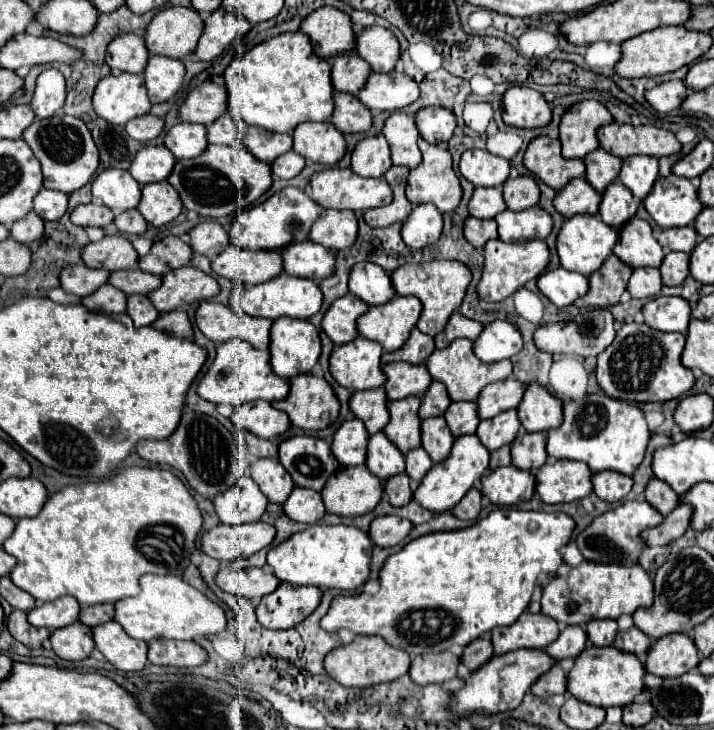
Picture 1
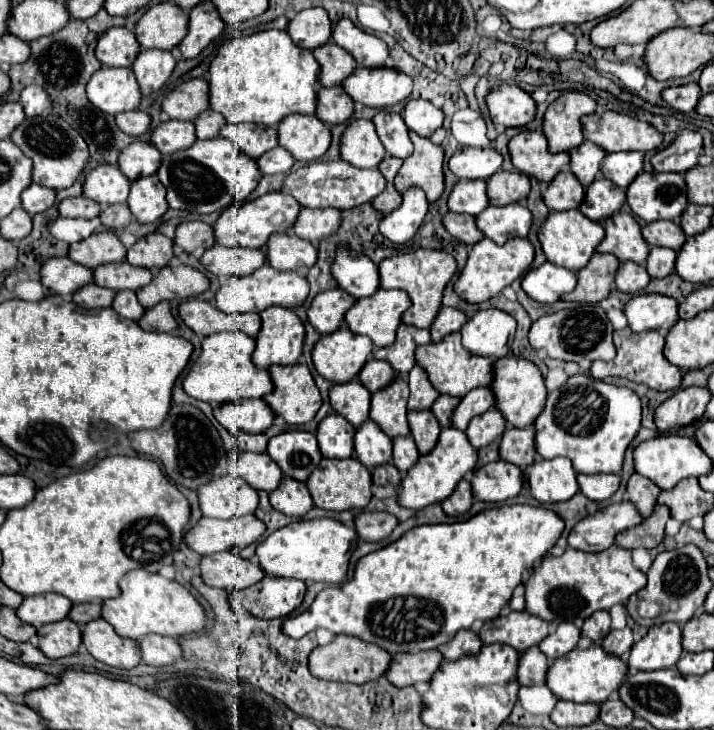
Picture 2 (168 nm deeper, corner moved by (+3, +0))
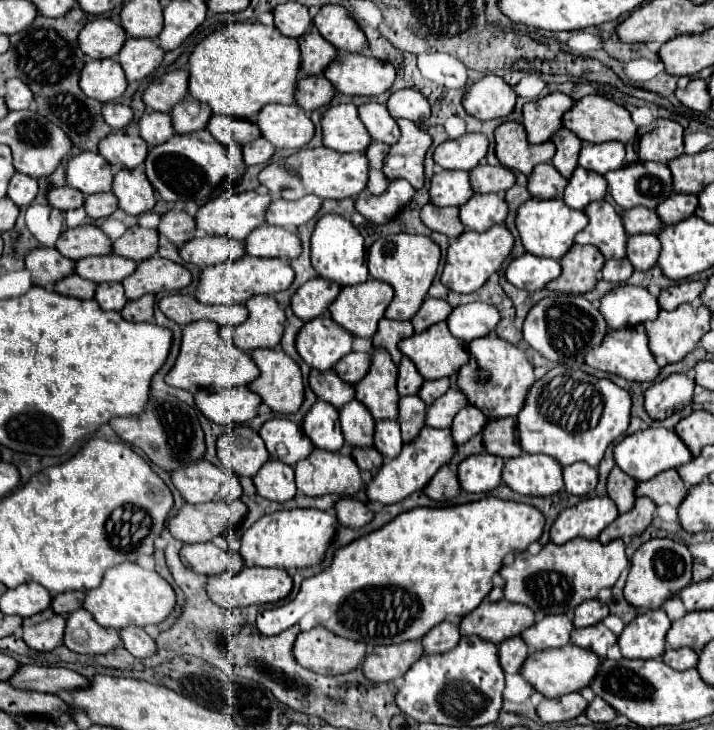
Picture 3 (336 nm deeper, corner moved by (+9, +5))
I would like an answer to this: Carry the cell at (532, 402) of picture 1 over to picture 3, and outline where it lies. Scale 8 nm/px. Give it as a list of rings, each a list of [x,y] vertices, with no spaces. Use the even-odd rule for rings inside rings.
[[[490,335],[468,343],[470,363],[458,371],[458,387],[466,393],[468,401],[478,407],[488,419],[516,417],[522,411],[526,395],[534,385],[534,369],[526,355],[512,343]]]

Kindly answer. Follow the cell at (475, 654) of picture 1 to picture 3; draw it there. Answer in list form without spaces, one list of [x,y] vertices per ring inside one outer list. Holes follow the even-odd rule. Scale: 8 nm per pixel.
[[[440,623],[436,625],[424,639],[422,645],[426,649],[426,655],[434,655],[434,653],[446,653],[450,649],[454,649],[458,645],[460,639],[460,631],[454,623]]]

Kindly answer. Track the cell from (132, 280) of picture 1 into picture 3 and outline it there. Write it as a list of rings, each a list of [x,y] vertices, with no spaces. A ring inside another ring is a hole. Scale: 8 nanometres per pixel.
[[[114,253],[102,257],[84,257],[76,261],[76,273],[94,283],[112,283],[122,281],[136,271],[136,263]]]

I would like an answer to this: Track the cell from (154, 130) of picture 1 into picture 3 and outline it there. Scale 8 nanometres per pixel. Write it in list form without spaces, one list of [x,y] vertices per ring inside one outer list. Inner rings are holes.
[[[106,103],[102,107],[102,115],[104,115],[104,121],[112,129],[126,129],[134,119],[132,109],[128,105],[122,105],[122,103]]]

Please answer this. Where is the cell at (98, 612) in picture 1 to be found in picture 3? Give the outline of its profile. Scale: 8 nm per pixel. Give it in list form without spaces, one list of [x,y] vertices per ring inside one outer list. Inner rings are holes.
[[[70,591],[70,593],[54,595],[54,599],[52,599],[52,609],[54,609],[58,615],[70,615],[72,611],[76,611],[76,609],[82,607],[84,597],[86,597],[86,593],[82,593],[82,591]]]

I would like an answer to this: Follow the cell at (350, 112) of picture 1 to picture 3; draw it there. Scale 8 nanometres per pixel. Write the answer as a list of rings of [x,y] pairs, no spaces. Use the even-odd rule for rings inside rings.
[[[324,75],[304,77],[296,85],[296,105],[300,105],[306,113],[330,105],[334,95],[334,85]]]

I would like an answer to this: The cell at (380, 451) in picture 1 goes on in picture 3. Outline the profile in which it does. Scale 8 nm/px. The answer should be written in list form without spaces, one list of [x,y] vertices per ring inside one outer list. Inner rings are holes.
[[[350,401],[340,409],[344,441],[350,449],[374,445],[374,417],[360,401]]]

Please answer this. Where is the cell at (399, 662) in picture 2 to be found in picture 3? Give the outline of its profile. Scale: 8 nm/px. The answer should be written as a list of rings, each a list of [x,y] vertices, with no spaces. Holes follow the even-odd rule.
[[[418,641],[374,647],[366,655],[362,663],[362,671],[374,683],[394,681],[402,677],[422,655],[424,655],[424,647]]]

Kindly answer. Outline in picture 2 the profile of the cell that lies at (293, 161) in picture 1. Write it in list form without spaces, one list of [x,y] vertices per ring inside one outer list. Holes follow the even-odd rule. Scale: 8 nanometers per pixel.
[[[276,146],[274,150],[268,150],[266,154],[262,154],[256,160],[256,164],[262,174],[286,174],[290,172],[294,158],[288,150],[284,150],[282,146]]]

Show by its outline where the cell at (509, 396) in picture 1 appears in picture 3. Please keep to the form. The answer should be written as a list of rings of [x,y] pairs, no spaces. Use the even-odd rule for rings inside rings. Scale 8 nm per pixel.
[[[450,387],[450,391],[446,391],[446,395],[442,395],[440,399],[436,399],[426,413],[426,425],[428,427],[436,427],[436,429],[448,429],[454,415],[466,407],[466,397],[462,395],[462,391],[458,391],[458,387]]]

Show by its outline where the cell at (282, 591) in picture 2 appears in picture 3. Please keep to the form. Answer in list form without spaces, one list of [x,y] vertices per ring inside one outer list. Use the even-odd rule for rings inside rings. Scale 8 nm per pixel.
[[[244,567],[240,573],[220,573],[208,577],[208,597],[224,607],[224,609],[236,609],[236,607],[248,607],[248,605],[264,605],[264,603],[280,603],[284,601],[294,583],[288,571],[282,569],[264,569],[264,567]]]

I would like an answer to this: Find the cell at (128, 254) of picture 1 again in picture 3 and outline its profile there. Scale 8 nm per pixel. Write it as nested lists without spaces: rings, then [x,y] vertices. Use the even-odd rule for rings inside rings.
[[[80,225],[64,231],[56,241],[56,249],[64,257],[78,261],[90,255],[108,255],[112,251],[112,241],[100,227]]]

